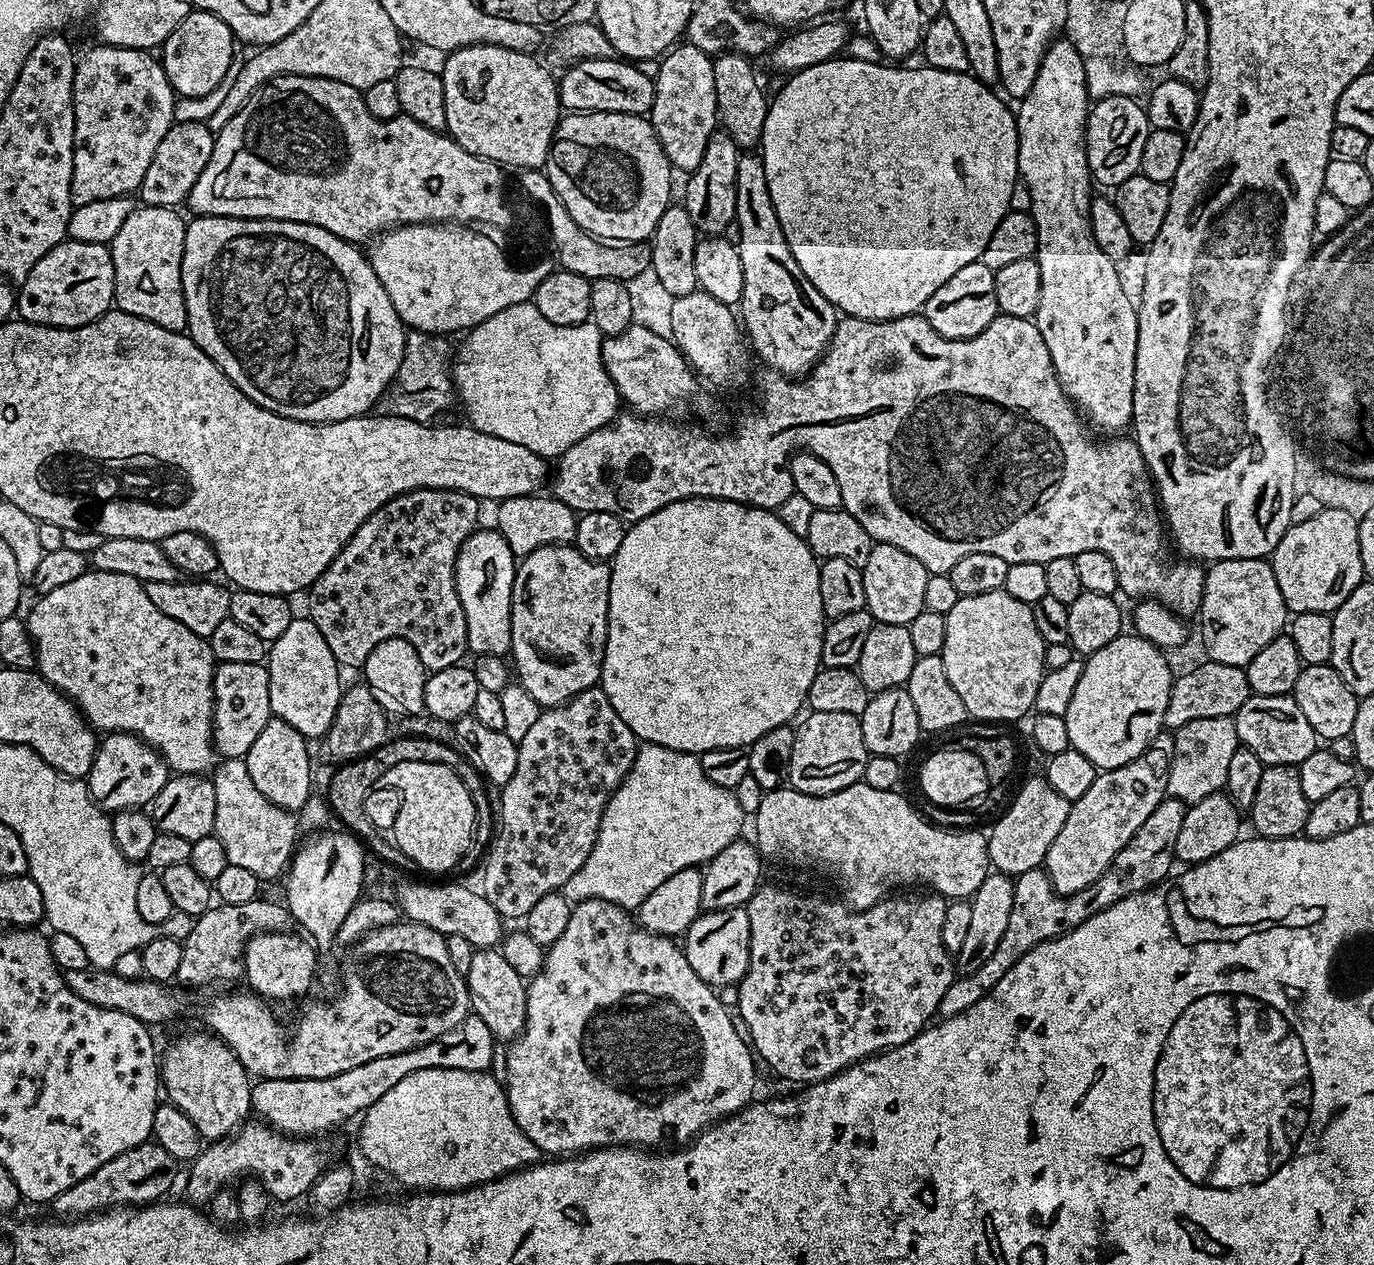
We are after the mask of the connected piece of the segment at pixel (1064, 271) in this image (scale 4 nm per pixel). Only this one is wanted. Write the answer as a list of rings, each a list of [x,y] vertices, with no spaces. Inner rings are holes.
[[[1053,39],[1048,45],[1046,54],[1042,58],[1042,66],[1038,66],[1038,76],[1034,78],[1034,86],[1030,86],[1030,94],[1026,94],[1023,100],[1019,101],[1016,113],[1016,129],[1018,130],[1018,170],[1019,179],[1030,190],[1030,202],[1032,203],[1032,217],[1034,226],[1038,230],[1038,246],[1036,247],[1035,259],[1038,262],[1038,270],[1042,270],[1042,290],[1038,294],[1038,310],[1034,322],[1042,334],[1042,342],[1046,342],[1046,350],[1050,350],[1050,358],[1054,362],[1054,370],[1058,382],[1064,387],[1064,393],[1068,399],[1076,405],[1077,409],[1086,417],[1087,423],[1093,429],[1097,428],[1104,434],[1120,434],[1132,423],[1132,391],[1134,390],[1134,362],[1138,350],[1138,318],[1136,317],[1137,305],[1128,301],[1124,288],[1120,285],[1120,276],[1116,273],[1117,261],[1106,255],[1094,242],[1092,227],[1090,226],[1090,206],[1094,199],[1094,181],[1091,172],[1088,170],[1088,149],[1086,147],[1086,125],[1090,111],[1090,97],[1086,78],[1088,75],[1084,70],[1085,58],[1071,39]]]

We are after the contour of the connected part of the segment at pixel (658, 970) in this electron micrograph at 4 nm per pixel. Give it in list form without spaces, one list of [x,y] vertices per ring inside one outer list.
[[[583,900],[582,902],[573,904],[570,922],[567,923],[566,930],[562,933],[562,938],[558,938],[558,942],[554,942],[545,951],[544,965],[535,976],[527,981],[526,987],[528,989],[528,993],[526,994],[526,1022],[519,1036],[511,1041],[509,1047],[512,1049],[508,1052],[508,1080],[506,1079],[506,1091],[508,1093],[508,1108],[512,1112],[514,1122],[518,1122],[522,1134],[526,1134],[526,1138],[530,1142],[534,1142],[534,1146],[538,1146],[541,1153],[547,1154],[552,1158],[564,1158],[569,1154],[583,1154],[589,1150],[614,1148],[617,1146],[639,1146],[645,1150],[672,1150],[677,1146],[687,1146],[691,1144],[704,1129],[710,1128],[712,1125],[728,1119],[728,1117],[734,1115],[734,1113],[741,1112],[742,1109],[753,1103],[755,1096],[752,1095],[756,1092],[757,1061],[754,1059],[754,1052],[750,1047],[749,1041],[742,1035],[741,1029],[738,1027],[734,1016],[734,1021],[732,1021],[731,1014],[724,1009],[723,1002],[716,997],[719,995],[717,995],[710,985],[706,982],[702,982],[702,978],[698,978],[698,974],[694,974],[694,970],[686,958],[683,947],[671,936],[659,936],[653,932],[647,932],[645,928],[641,928],[639,923],[630,915],[629,909],[620,908],[614,902],[606,902],[605,900]]]

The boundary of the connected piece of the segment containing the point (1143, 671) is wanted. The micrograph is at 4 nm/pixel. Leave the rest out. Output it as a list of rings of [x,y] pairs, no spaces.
[[[1122,634],[1084,660],[1082,678],[1078,678],[1074,698],[1070,698],[1070,710],[1066,710],[1063,718],[1066,731],[1070,734],[1071,747],[1086,754],[1086,758],[1094,762],[1096,769],[1107,770],[1126,766],[1126,762],[1134,762],[1138,754],[1148,749],[1148,743],[1154,739],[1156,733],[1164,728],[1166,702],[1170,702],[1174,679],[1174,671],[1172,672],[1164,656],[1167,655],[1161,649],[1155,648],[1146,638],[1135,634]]]

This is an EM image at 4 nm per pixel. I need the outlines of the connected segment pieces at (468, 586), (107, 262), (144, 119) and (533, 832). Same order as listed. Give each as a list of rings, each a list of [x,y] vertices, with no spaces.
[[[483,528],[466,538],[456,559],[458,602],[462,602],[462,614],[466,614],[468,652],[507,657],[512,650],[512,591],[518,558],[500,532]]]
[[[65,238],[58,246],[54,246],[54,250],[38,258],[38,262],[34,262],[34,270],[30,270],[30,274],[26,274],[26,278],[18,285],[15,311],[19,319],[29,320],[31,324],[45,324],[51,328],[77,328],[97,320],[102,313],[109,311],[113,307],[115,294],[111,247]]]
[[[97,43],[97,48],[89,50],[85,56],[81,55],[76,61],[76,73],[72,83],[72,109],[74,110],[74,170],[72,171],[72,202],[73,205],[85,204],[86,202],[98,202],[115,196],[126,196],[135,193],[140,187],[146,170],[150,167],[151,159],[154,158],[155,150],[168,128],[174,123],[172,111],[178,103],[174,95],[167,74],[164,73],[164,65],[159,59],[156,60],[151,51],[142,48],[119,48],[113,44]]]
[[[599,686],[587,688],[573,700],[567,700],[565,704],[559,704],[556,708],[545,708],[539,714],[541,716],[525,730],[524,737],[519,737],[516,746],[518,766],[514,770],[514,778],[510,778],[510,782],[506,782],[499,789],[498,827],[495,829],[494,839],[482,860],[485,878],[484,897],[488,899],[490,906],[494,906],[494,910],[498,910],[500,916],[506,920],[510,920],[510,918],[522,920],[540,898],[550,892],[563,889],[564,884],[570,878],[574,878],[574,874],[578,874],[578,870],[582,870],[586,858],[590,858],[590,854],[594,850],[594,842],[598,838],[598,826],[602,822],[602,814],[606,810],[610,798],[618,790],[618,786],[628,777],[628,771],[632,768],[638,747],[637,738],[630,730],[630,726],[626,726],[626,722],[622,722],[622,718],[618,718],[618,710],[614,710],[614,706],[610,706],[610,698],[606,698],[603,688]]]

